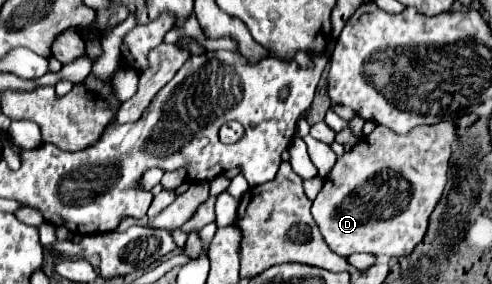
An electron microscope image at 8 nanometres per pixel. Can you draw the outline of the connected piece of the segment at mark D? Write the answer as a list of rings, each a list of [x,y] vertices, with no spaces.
[[[455,122],[419,126],[405,136],[387,126],[377,126],[357,148],[337,158],[311,208],[329,248],[343,256],[353,252],[411,254],[425,238],[429,216],[447,186],[453,148],[459,148]]]

